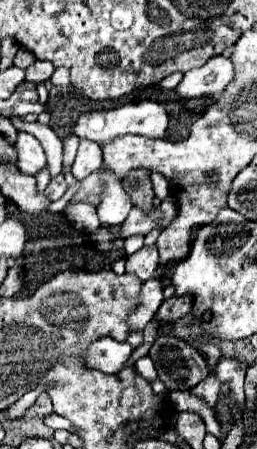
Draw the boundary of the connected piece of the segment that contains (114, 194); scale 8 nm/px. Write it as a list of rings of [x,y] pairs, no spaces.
[[[100,168],[98,176],[102,182],[100,204],[96,206],[98,218],[104,226],[118,226],[126,220],[132,208],[130,196],[122,188],[122,178],[118,178],[110,168]]]

